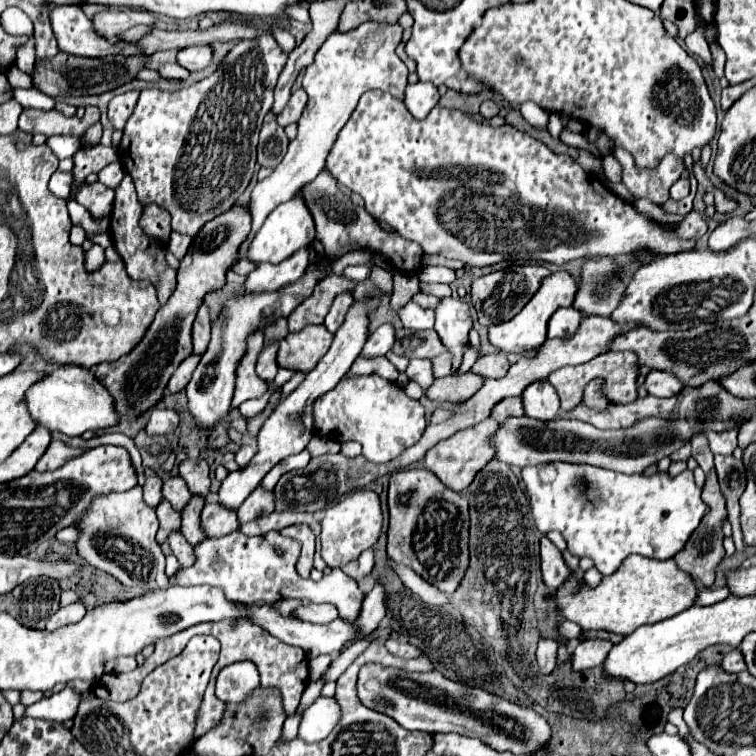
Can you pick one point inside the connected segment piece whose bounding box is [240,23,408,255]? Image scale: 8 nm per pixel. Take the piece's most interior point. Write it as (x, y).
(348, 64)

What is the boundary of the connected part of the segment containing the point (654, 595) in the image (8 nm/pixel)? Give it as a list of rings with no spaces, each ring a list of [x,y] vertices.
[[[628,555],[612,575],[602,577],[598,587],[590,587],[586,581],[580,581],[574,573],[570,573],[570,577],[556,589],[556,597],[552,601],[556,615],[578,623],[582,629],[602,629],[630,635],[646,623],[656,623],[688,609],[696,593],[696,585],[676,567],[674,559],[658,561]]]

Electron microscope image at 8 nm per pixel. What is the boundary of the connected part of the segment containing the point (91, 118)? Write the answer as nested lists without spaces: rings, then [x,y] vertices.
[[[88,105],[82,119],[64,117],[60,111],[40,111],[40,109],[24,109],[18,121],[18,129],[34,135],[42,133],[46,137],[50,135],[84,135],[90,125],[94,125],[100,119],[98,107]]]

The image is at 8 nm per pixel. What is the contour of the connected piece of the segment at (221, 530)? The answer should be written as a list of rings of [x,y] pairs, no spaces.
[[[208,501],[204,505],[202,515],[200,515],[200,523],[202,523],[202,529],[208,539],[224,537],[224,535],[232,533],[234,529],[238,529],[236,511],[224,511],[224,507],[220,507],[214,501]]]

